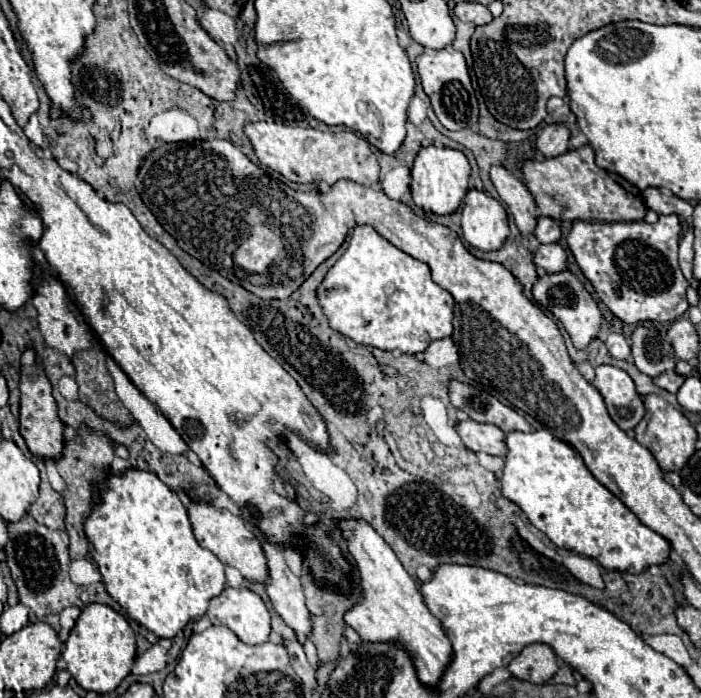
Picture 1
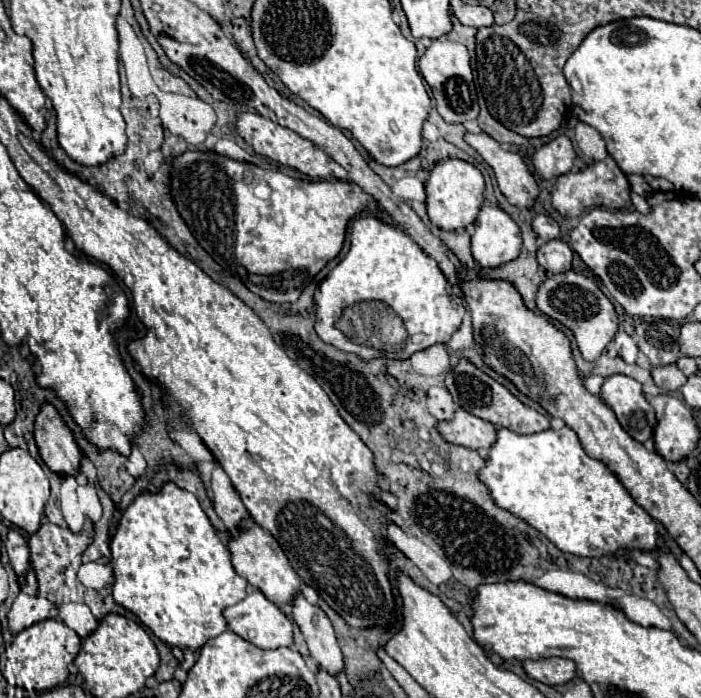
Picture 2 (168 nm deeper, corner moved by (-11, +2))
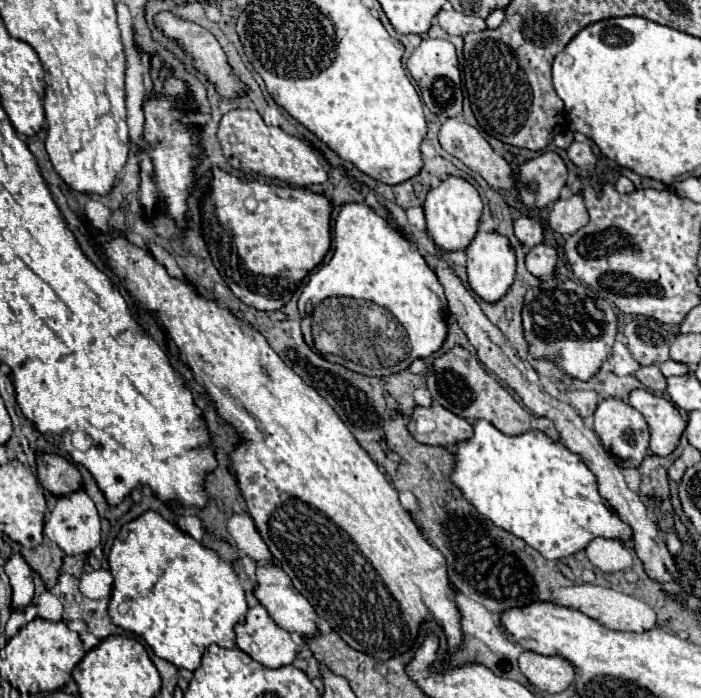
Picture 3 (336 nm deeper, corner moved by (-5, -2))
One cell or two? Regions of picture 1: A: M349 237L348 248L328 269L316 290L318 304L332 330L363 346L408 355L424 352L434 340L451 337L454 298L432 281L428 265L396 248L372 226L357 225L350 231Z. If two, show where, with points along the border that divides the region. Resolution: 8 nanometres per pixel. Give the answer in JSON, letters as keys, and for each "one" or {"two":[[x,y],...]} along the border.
{"A":"one"}

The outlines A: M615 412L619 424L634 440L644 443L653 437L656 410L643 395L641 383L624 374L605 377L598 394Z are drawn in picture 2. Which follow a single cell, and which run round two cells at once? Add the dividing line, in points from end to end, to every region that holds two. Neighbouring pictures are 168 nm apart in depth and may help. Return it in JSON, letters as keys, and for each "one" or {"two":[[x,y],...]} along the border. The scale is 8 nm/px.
{"A":"one"}

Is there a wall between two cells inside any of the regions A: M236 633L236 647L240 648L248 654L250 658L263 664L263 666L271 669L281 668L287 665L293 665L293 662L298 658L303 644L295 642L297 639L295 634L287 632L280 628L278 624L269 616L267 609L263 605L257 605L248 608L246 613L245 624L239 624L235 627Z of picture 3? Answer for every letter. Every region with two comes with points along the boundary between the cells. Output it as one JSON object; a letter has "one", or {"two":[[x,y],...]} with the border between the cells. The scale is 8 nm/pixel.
{"A":"one"}

